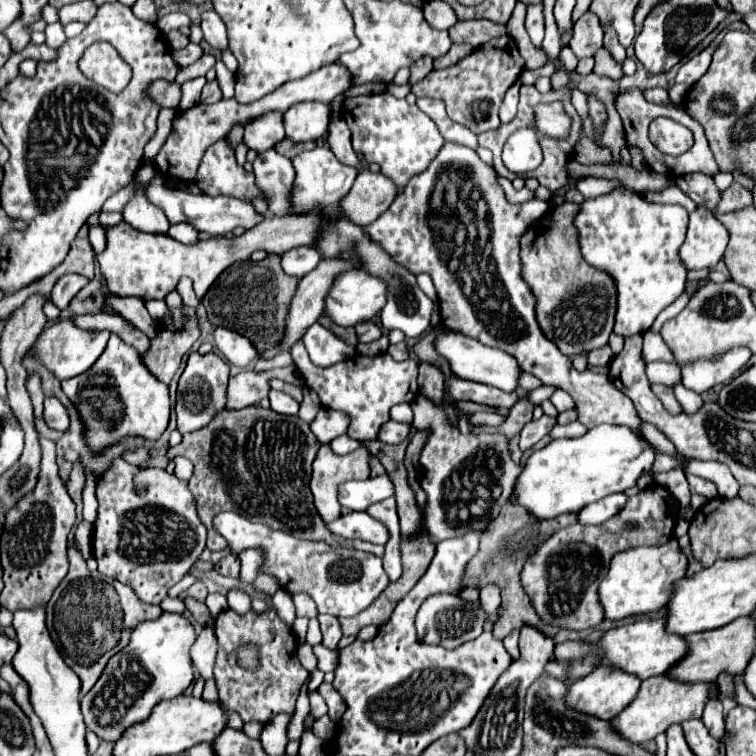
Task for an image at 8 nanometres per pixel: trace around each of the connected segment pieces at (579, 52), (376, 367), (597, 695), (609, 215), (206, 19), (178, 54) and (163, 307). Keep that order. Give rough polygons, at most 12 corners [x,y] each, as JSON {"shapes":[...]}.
{"shapes":[[[584,13],[574,25],[568,47],[578,59],[602,47],[598,19]],[[388,353],[320,369],[292,357],[346,435],[378,439],[390,409],[418,395],[418,361]],[[596,669],[568,687],[564,703],[602,721],[636,697],[640,679]],[[618,187],[574,219],[616,285],[614,333],[646,333],[686,287],[682,205]],[[214,11],[202,13],[204,39],[226,51],[226,27]],[[196,43],[174,51],[178,65],[188,67],[196,63],[204,49]],[[164,301],[146,303],[150,317],[154,321],[164,321],[168,305]]]}

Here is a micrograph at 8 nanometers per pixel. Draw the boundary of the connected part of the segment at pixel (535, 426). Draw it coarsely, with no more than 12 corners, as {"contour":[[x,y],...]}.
{"contour":[[542,415],[524,425],[520,449],[528,451],[544,439],[558,423],[556,417]]}

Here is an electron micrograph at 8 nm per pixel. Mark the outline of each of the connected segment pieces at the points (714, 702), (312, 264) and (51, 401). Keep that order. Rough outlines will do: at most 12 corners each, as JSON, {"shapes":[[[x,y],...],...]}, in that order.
{"shapes":[[[718,693],[708,699],[702,721],[718,739],[724,715]],[[294,247],[282,255],[282,269],[302,279],[322,257],[314,247]],[[44,397],[44,421],[58,431],[70,425],[60,399]]]}

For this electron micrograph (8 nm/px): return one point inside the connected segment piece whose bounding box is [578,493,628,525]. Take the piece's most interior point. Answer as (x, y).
(602, 510)

